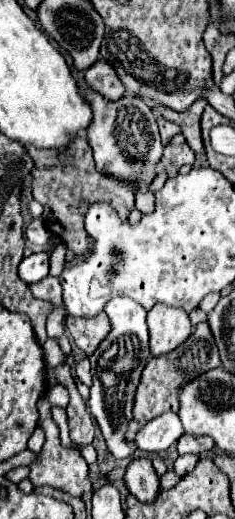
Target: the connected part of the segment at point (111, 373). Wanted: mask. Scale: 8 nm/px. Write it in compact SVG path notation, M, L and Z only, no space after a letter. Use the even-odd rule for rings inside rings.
M115 297L107 303L105 313L111 319L111 333L107 339L97 347L97 351L89 357L91 359L91 397L89 397L89 411L99 423L99 429L107 441L107 449L113 457L125 459L133 455L137 449L134 442L127 442L127 423L133 419L133 403L135 403L135 389L141 379L141 371L151 357L149 353L149 337L147 337L147 325L145 325L145 309L135 303L129 297ZM117 343L119 353L117 357L103 357L103 353Z

